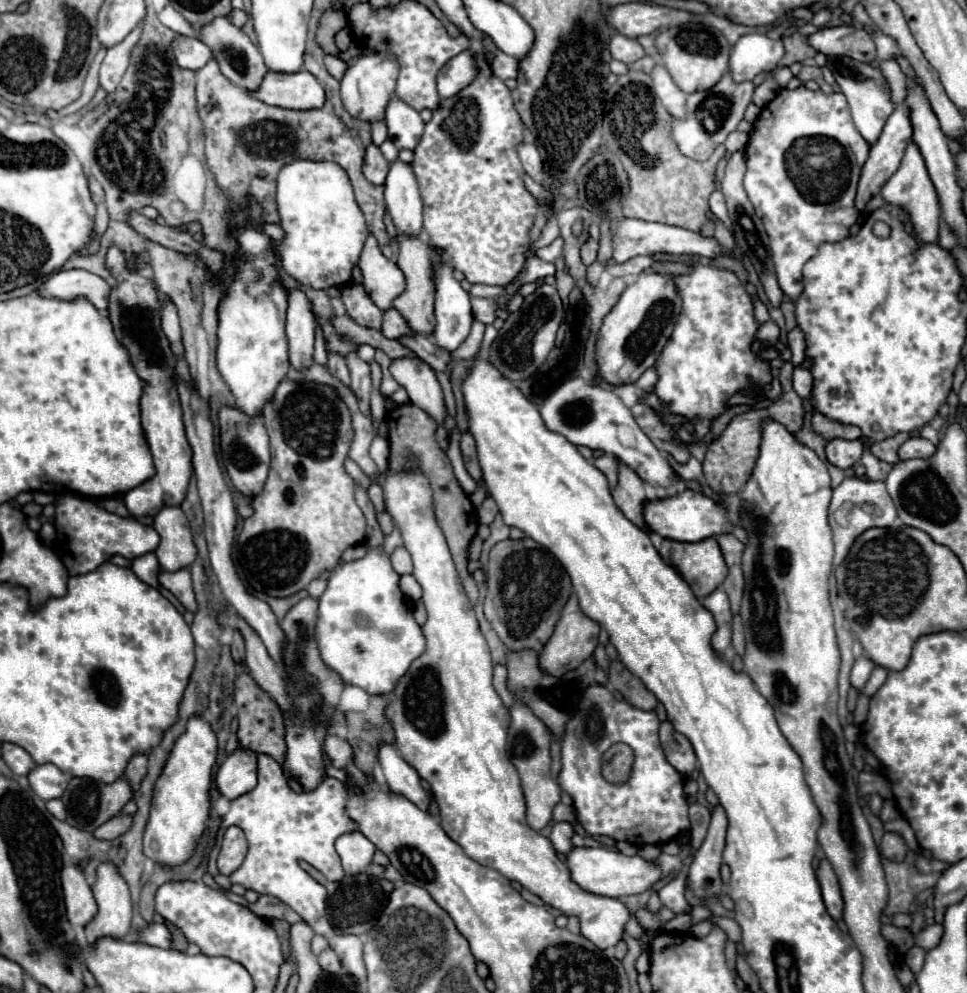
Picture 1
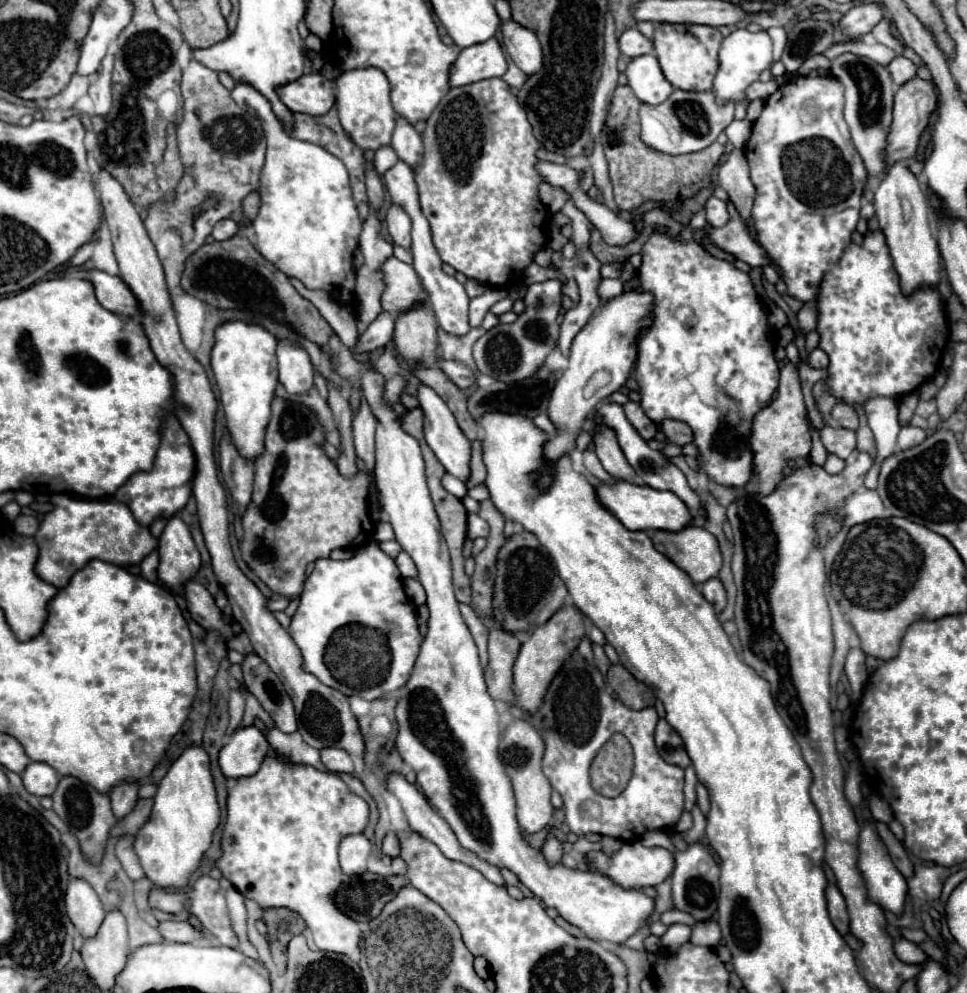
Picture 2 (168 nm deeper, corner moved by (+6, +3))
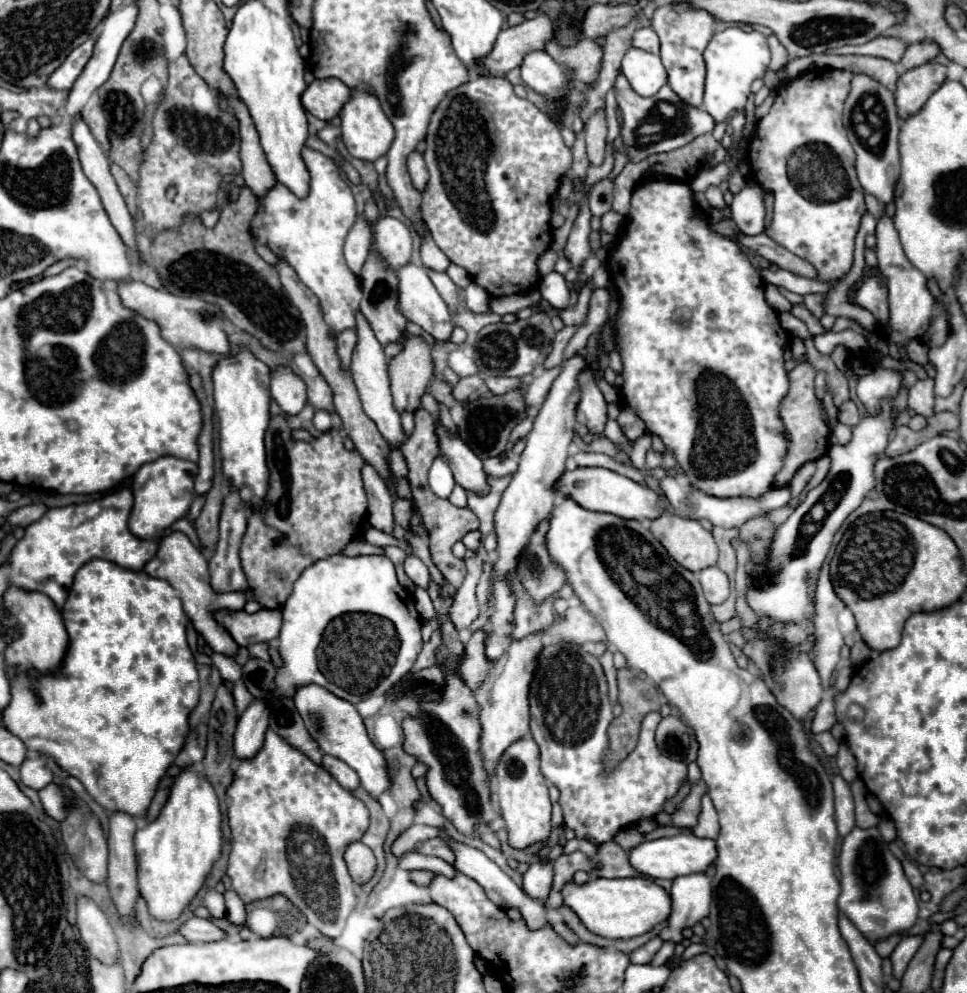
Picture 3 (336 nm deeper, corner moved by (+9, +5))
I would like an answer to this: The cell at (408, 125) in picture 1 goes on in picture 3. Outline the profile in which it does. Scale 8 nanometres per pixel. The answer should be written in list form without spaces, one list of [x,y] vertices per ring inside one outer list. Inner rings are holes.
[[[413,152],[407,160],[407,166],[409,166],[409,174],[411,174],[415,190],[425,192],[425,182],[429,180],[429,174],[427,174],[427,166],[423,162],[423,156],[419,152]]]

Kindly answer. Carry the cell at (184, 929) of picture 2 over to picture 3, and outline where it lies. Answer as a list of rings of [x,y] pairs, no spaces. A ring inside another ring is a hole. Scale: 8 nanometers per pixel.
[[[191,918],[187,920],[179,930],[187,942],[215,942],[225,938],[225,932],[217,928],[213,922],[203,918]]]

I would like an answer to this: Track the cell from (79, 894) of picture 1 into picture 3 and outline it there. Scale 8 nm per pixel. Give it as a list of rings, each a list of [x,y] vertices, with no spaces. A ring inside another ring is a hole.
[[[83,896],[77,900],[77,926],[93,958],[105,964],[119,962],[119,948],[109,920],[93,900]]]

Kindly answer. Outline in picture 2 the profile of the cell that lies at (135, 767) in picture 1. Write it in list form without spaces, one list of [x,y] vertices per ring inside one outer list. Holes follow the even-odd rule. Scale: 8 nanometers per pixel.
[[[120,782],[110,790],[112,810],[114,810],[118,820],[134,808],[134,804],[138,800],[136,794],[138,794],[138,782]]]

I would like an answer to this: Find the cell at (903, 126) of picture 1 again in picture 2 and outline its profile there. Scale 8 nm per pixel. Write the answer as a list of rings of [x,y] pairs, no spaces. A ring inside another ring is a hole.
[[[914,78],[914,80],[910,80],[898,88],[898,92],[894,96],[894,120],[892,120],[892,128],[888,132],[888,140],[886,140],[886,148],[884,148],[886,170],[898,160],[908,160],[908,158],[916,156],[920,136],[922,136],[924,128],[928,126],[930,114],[934,112],[936,104],[938,104],[938,98],[934,94],[934,88],[926,80]]]

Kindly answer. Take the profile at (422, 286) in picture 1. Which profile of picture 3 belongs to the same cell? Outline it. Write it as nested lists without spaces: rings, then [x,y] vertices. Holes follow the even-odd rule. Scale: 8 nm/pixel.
[[[407,336],[405,348],[389,364],[393,406],[401,412],[415,412],[421,408],[421,396],[433,378],[431,346],[423,338]]]

